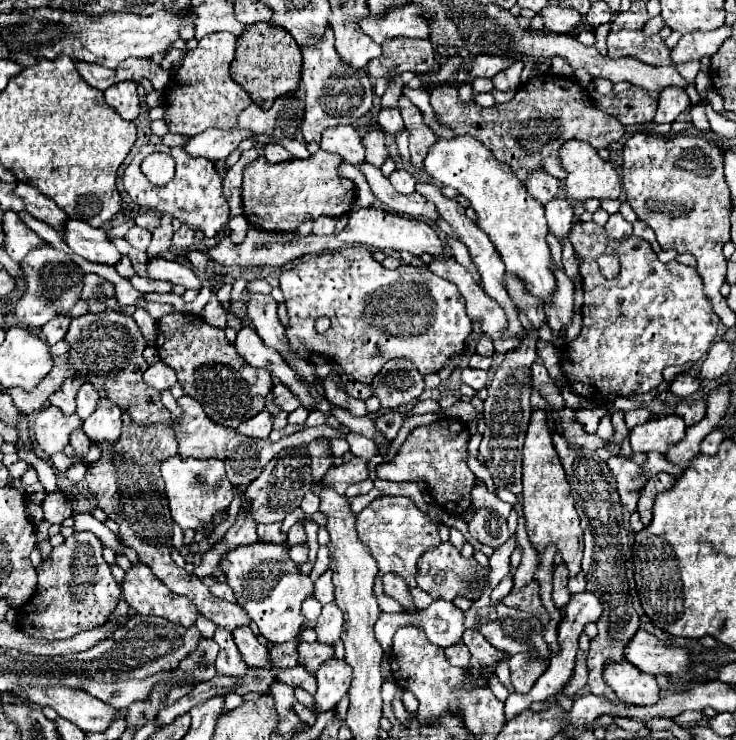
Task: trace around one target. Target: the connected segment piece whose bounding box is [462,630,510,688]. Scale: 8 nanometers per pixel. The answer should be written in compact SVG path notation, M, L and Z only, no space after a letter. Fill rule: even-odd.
M466 630L464 632L464 642L470 642L470 666L466 668L466 688L472 686L486 686L488 678L494 674L496 664L508 660L510 656L498 648L494 648L486 638L482 638L482 634L478 634L476 630Z

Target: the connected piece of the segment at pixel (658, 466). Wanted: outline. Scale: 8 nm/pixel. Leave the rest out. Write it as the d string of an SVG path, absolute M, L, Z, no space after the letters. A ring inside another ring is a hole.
M648 452L648 460L642 464L642 468L646 470L646 478L652 478L654 474L660 474L660 472L668 472L674 476L682 474L682 468L678 464L672 464L664 454L658 454L658 452Z

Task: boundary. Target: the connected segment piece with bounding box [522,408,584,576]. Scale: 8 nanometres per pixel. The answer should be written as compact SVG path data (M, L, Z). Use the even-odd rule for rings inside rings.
M542 408L532 412L532 418L526 430L522 480L524 480L524 492L522 492L524 516L526 516L530 542L536 546L536 550L542 550L542 546L548 546L550 542L554 542L558 546L558 552L564 558L564 564L570 570L570 576L576 576L580 572L580 562L582 562L582 552L584 552L580 518L574 508L572 490L566 480L562 462L552 444L552 430L548 428L548 412Z

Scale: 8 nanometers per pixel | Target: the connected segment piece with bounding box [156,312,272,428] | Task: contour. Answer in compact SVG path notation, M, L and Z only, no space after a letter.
M172 312L158 320L156 350L162 362L176 370L178 382L186 396L196 398L210 420L216 424L238 428L264 408L264 398L270 392L270 372L246 366L232 342L226 340L224 330L208 326L200 316Z

